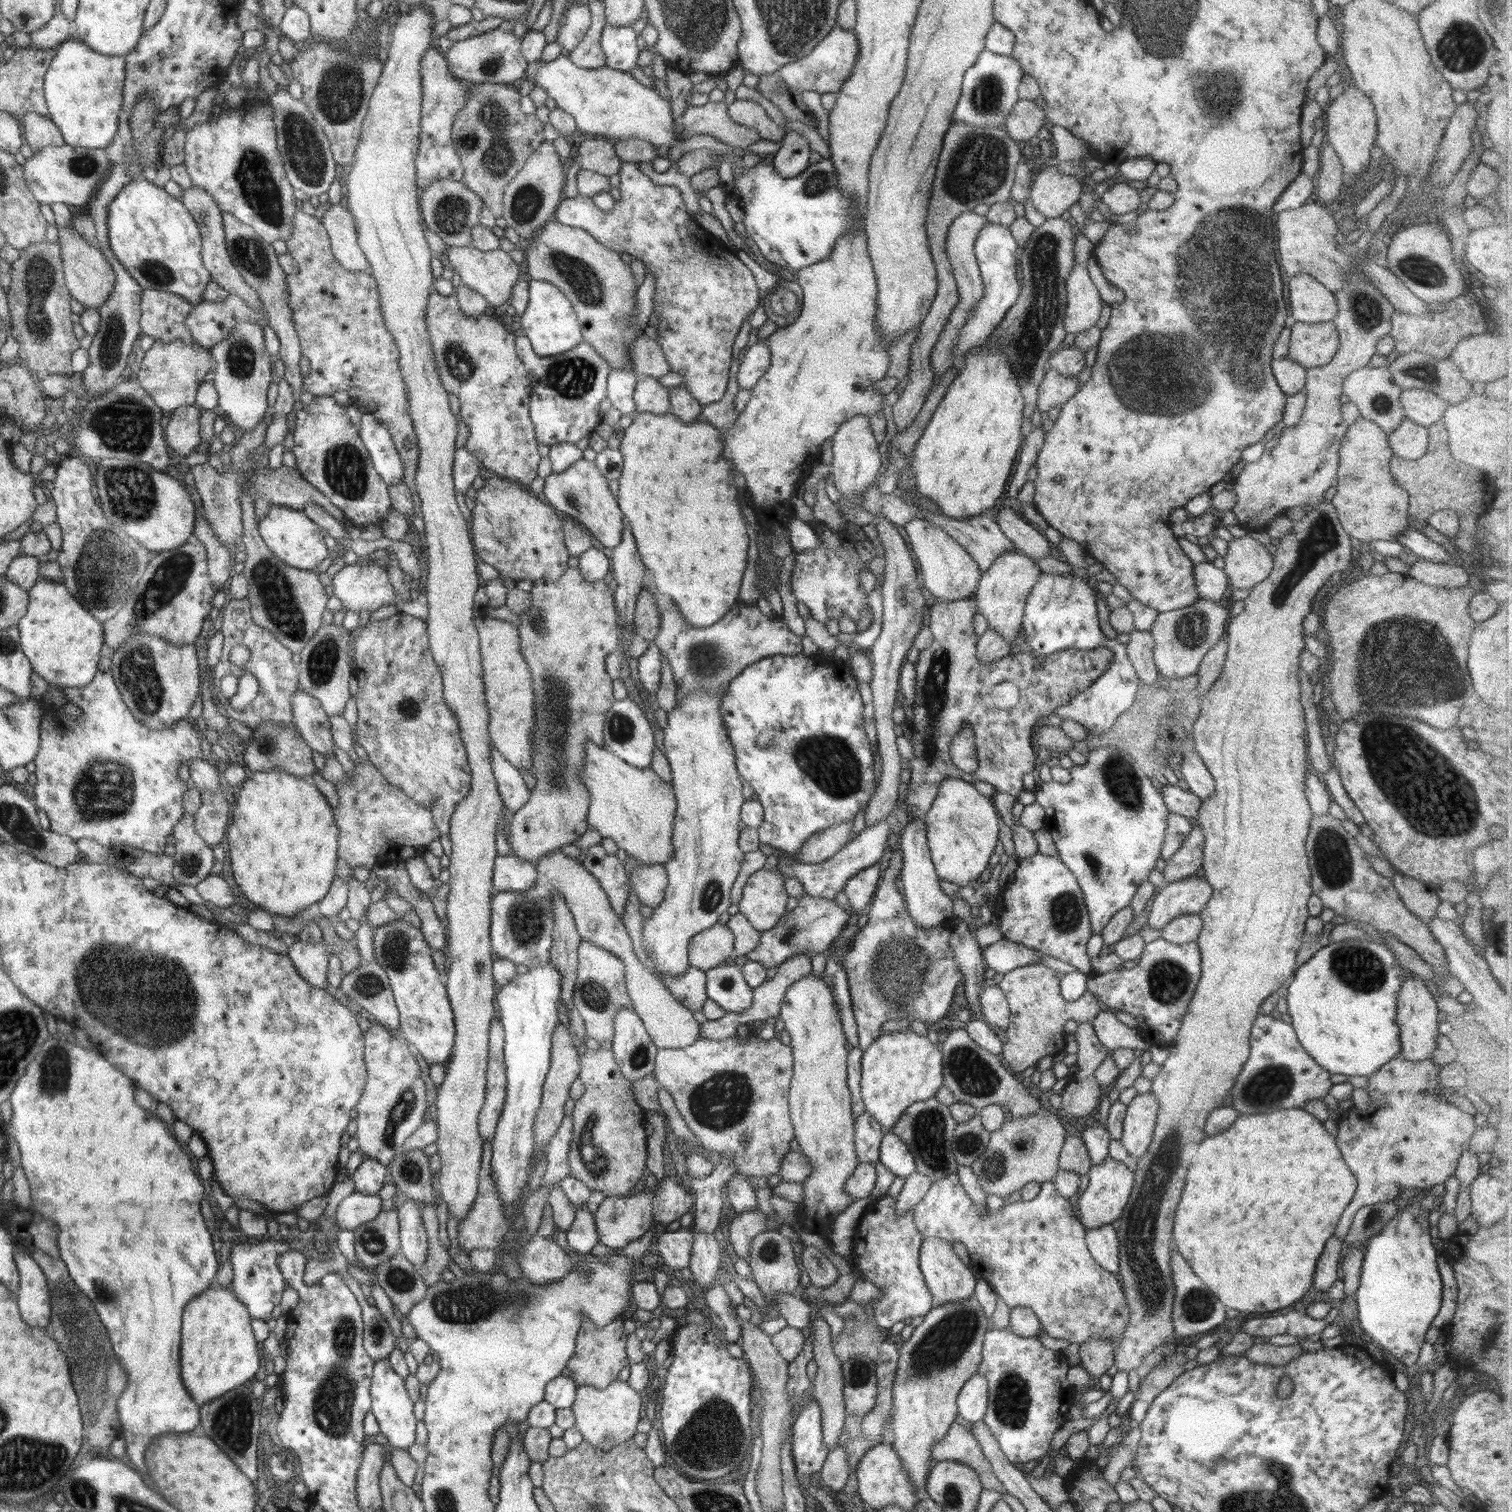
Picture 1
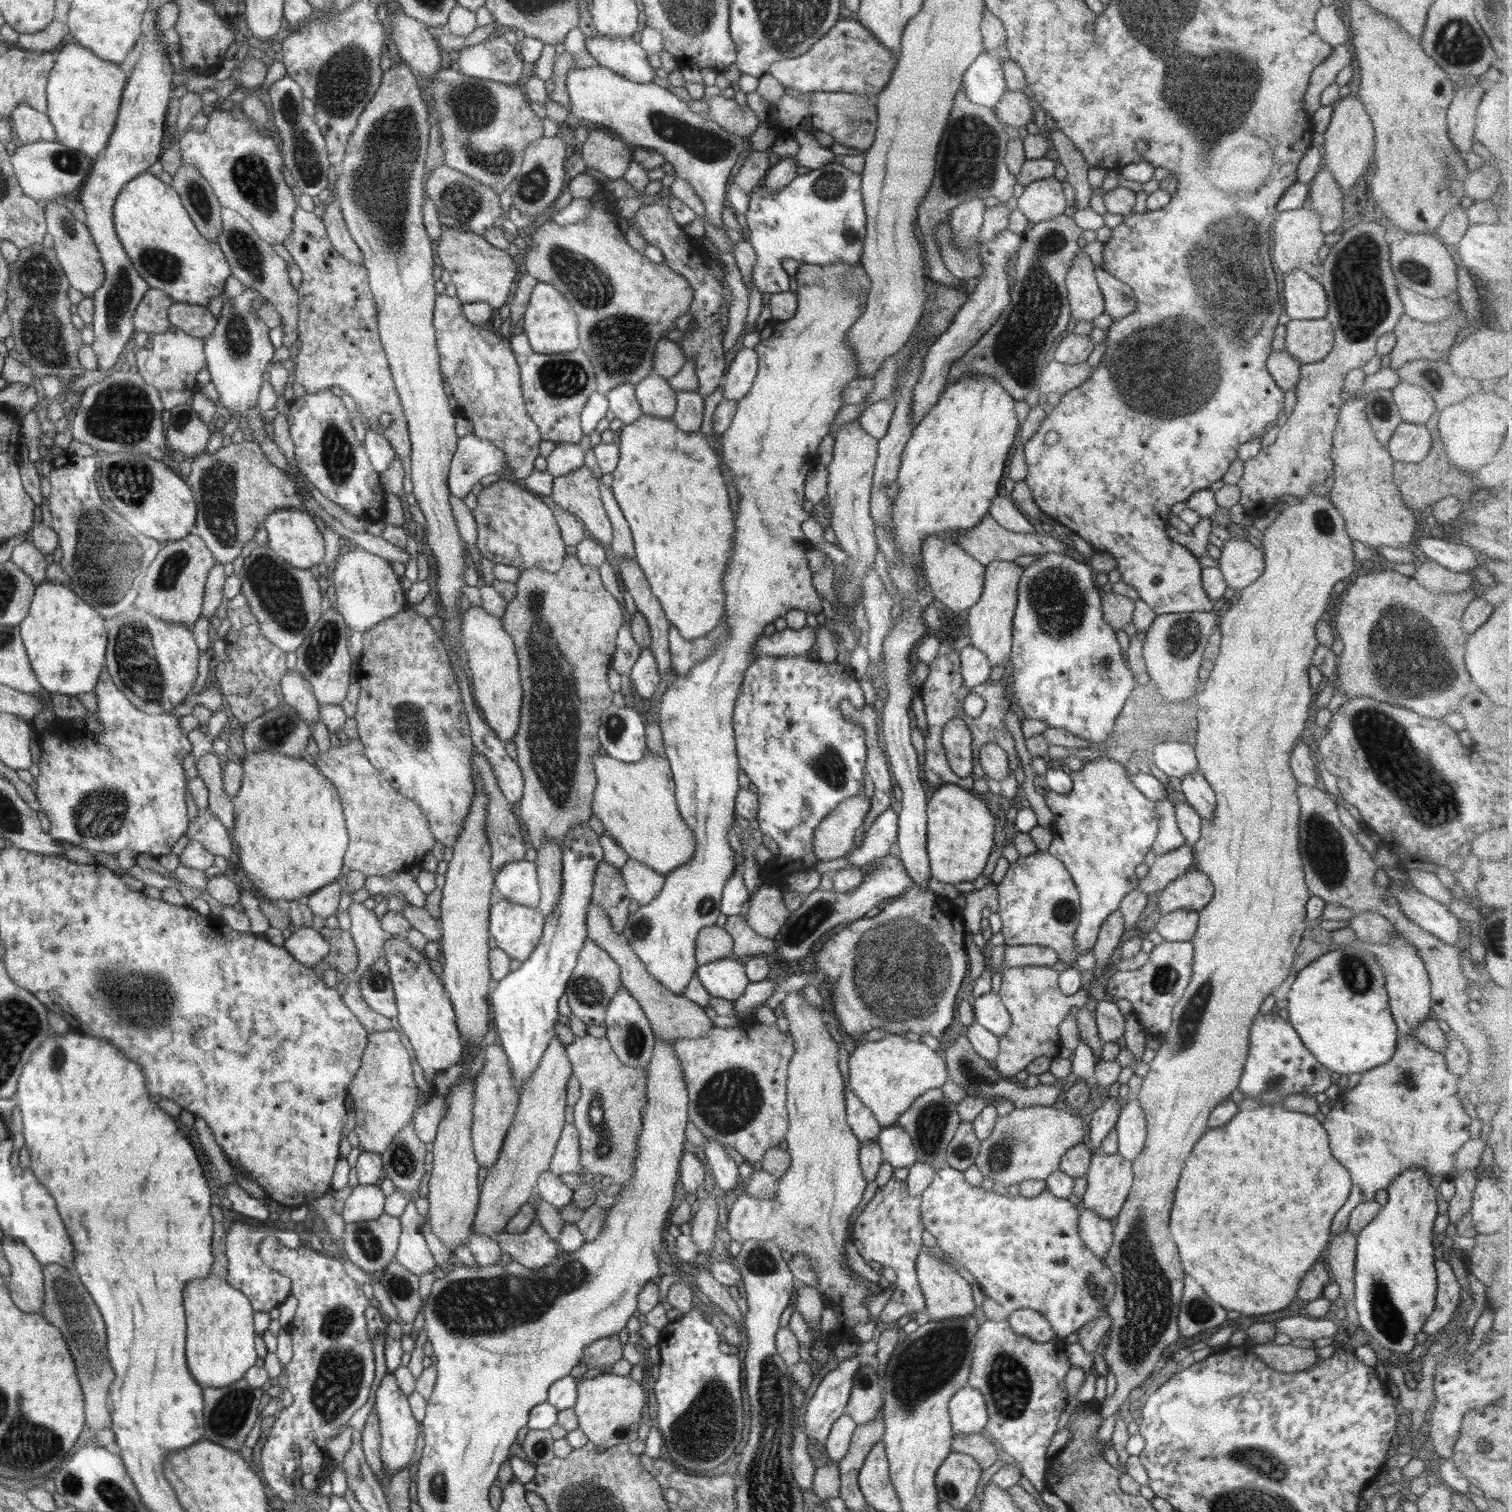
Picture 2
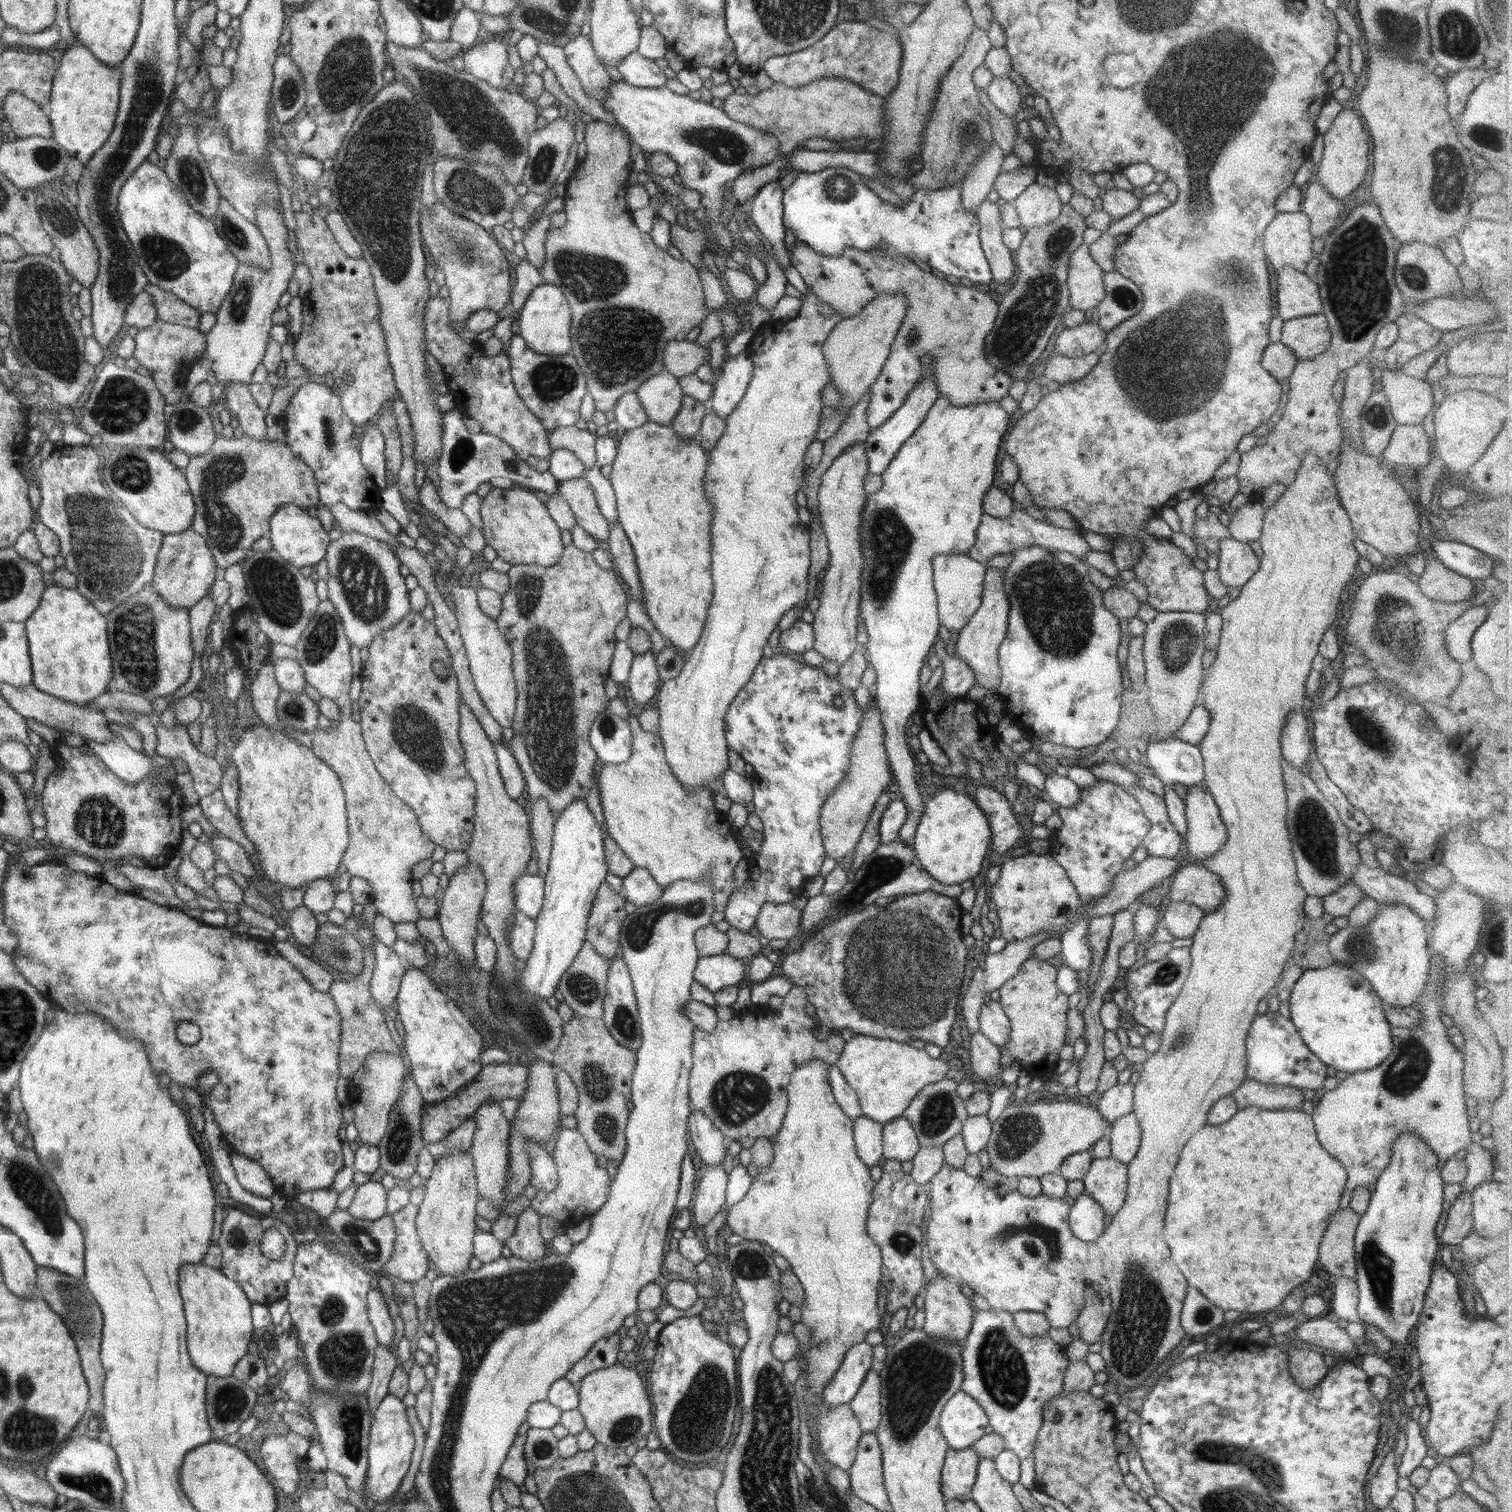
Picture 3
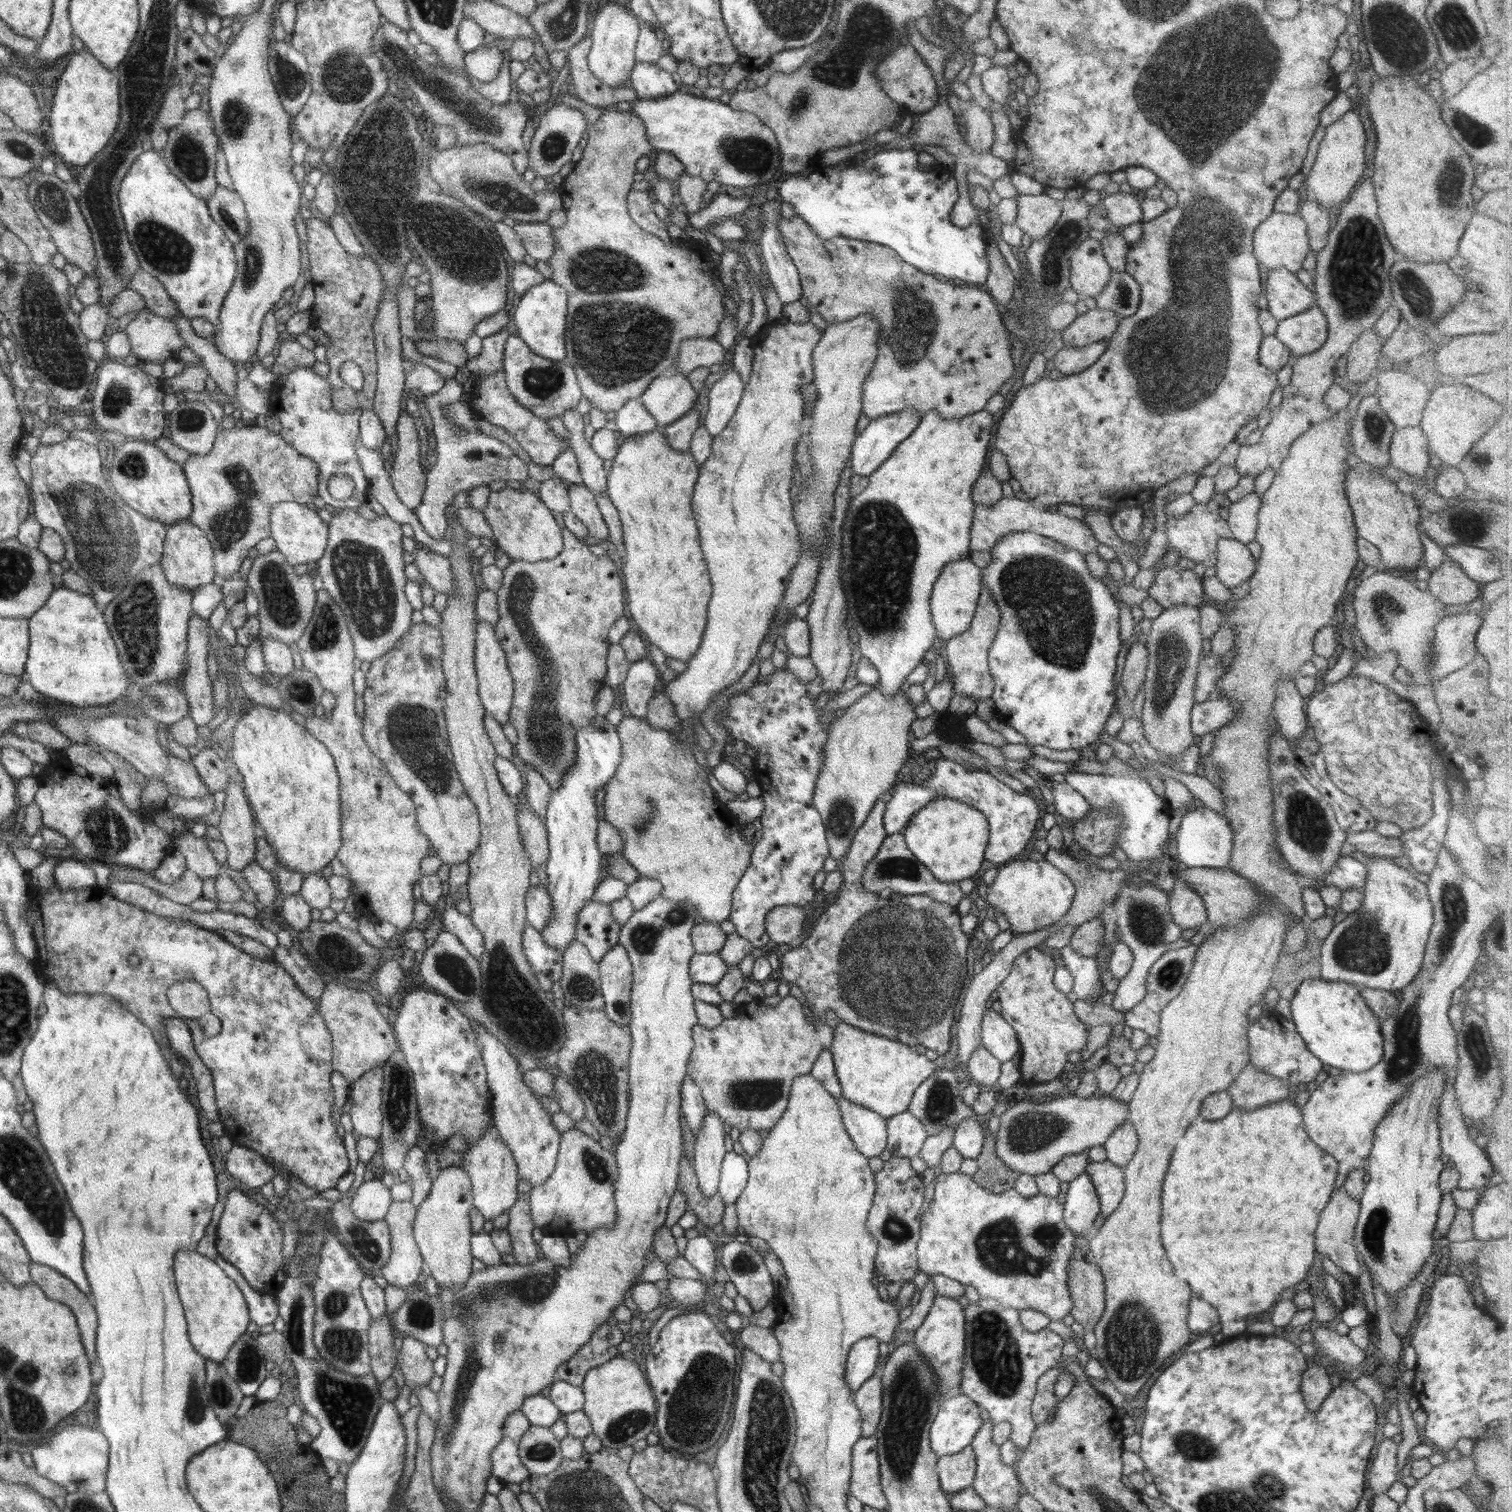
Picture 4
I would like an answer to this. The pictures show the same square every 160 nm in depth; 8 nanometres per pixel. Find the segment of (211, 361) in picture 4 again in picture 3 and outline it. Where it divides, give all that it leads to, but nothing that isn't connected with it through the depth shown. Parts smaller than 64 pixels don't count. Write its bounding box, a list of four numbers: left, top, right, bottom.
[223,380,270,440]

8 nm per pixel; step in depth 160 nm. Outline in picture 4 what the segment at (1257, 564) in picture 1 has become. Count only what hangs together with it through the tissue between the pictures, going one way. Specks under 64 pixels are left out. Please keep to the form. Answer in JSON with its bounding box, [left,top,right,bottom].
[1216,538,1256,588]

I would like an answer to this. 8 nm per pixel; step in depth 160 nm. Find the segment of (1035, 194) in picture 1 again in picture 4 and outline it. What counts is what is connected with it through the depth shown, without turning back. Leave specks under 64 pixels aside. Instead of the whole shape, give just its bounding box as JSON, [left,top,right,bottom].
[1015,193,1061,241]

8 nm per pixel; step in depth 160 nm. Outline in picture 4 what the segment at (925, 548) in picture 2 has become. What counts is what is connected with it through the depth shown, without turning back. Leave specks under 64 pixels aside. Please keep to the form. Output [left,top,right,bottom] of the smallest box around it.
[930,559,983,640]

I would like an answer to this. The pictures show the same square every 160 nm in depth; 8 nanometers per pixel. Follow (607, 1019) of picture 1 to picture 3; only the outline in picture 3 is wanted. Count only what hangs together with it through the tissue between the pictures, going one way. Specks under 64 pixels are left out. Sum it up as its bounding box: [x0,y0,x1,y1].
[557,942,609,1018]

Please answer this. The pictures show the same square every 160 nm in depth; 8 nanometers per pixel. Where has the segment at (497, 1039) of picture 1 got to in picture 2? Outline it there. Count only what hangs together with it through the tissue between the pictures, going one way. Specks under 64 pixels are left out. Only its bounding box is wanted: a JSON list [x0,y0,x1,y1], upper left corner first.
[471,1044,518,1168]

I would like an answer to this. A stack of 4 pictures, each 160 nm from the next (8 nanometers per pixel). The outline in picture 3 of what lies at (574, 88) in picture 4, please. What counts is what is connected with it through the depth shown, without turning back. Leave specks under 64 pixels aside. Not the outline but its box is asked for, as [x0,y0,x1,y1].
[563,35,612,102]

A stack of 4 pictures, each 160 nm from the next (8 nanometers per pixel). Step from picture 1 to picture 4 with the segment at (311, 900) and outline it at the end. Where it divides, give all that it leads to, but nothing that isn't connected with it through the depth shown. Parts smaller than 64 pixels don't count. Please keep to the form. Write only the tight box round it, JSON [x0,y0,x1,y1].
[229,704,342,875]

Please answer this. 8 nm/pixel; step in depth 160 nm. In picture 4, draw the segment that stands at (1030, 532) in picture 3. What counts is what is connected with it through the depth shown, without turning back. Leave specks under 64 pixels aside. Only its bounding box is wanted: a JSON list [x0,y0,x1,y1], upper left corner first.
[970,496,1099,555]

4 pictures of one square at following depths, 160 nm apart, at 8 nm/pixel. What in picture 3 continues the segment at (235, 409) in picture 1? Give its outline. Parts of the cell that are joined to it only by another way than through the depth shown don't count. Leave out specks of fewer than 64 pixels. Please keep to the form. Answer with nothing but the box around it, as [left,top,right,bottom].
[200,203,296,386]

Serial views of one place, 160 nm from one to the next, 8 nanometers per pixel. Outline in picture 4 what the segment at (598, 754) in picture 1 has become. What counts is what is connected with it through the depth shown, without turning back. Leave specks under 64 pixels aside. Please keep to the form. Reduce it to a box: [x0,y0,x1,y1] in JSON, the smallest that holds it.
[603,716,753,923]

